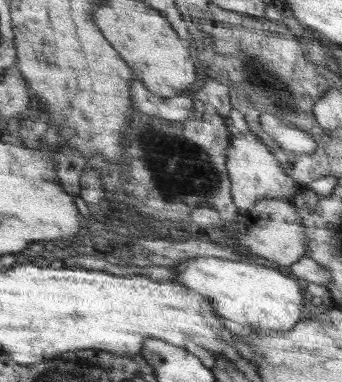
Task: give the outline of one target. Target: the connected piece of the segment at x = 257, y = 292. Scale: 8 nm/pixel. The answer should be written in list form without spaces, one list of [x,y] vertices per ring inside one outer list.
[[[193,257],[171,268],[176,269],[175,282],[209,297],[217,314],[241,325],[253,325],[261,331],[289,331],[303,317],[305,303],[301,297],[301,285],[295,283],[293,275],[287,277],[277,268],[219,257]]]

